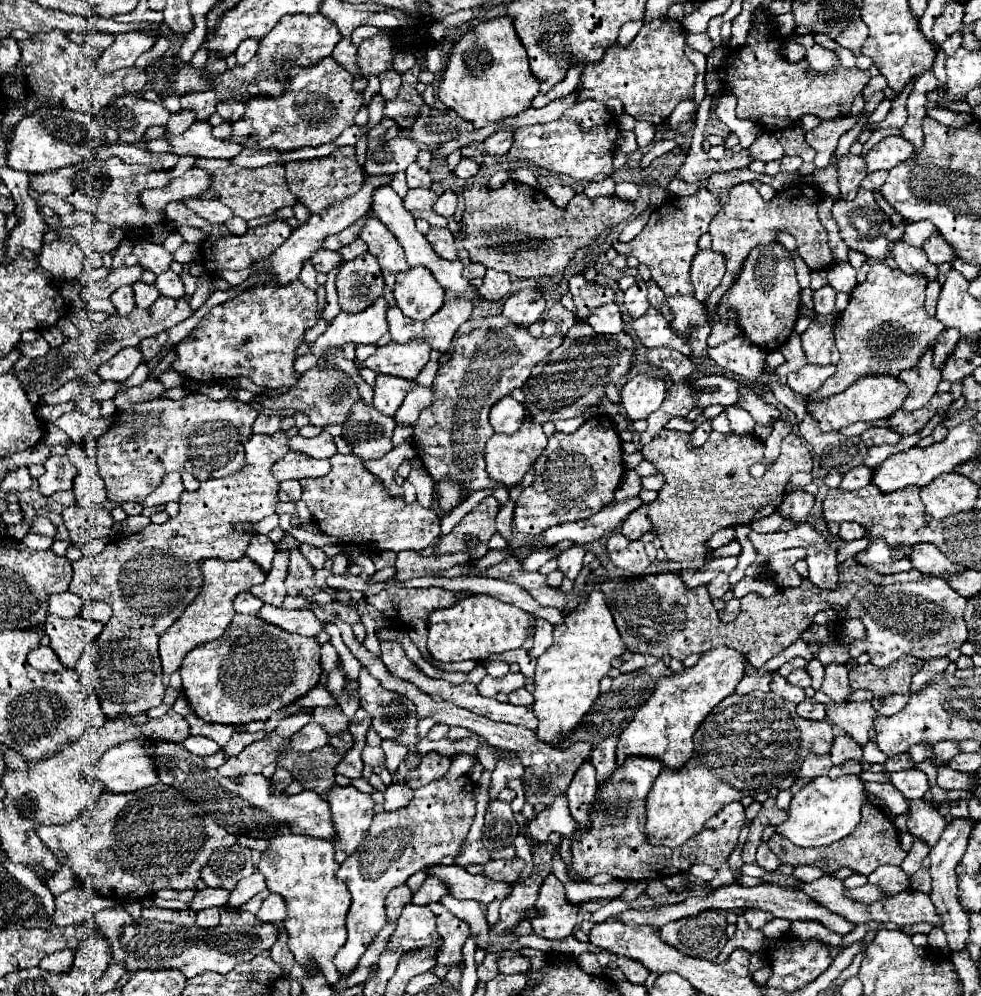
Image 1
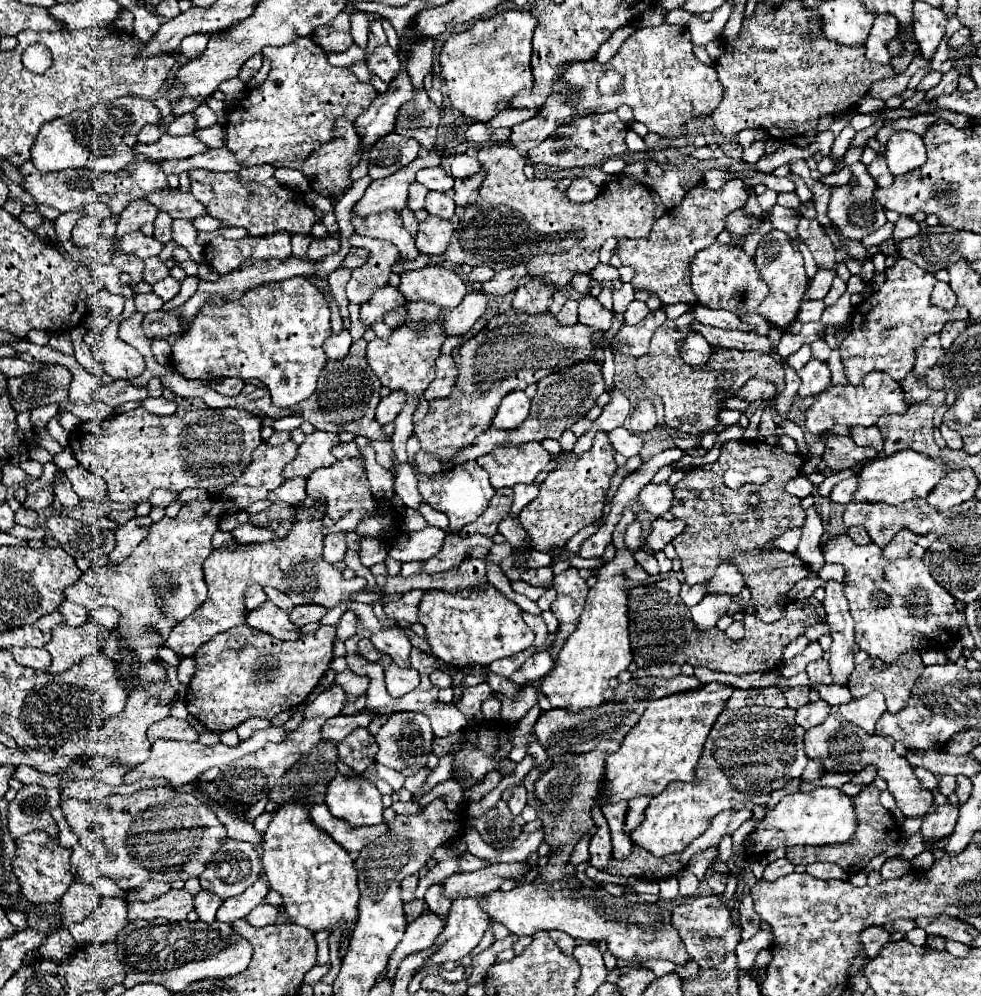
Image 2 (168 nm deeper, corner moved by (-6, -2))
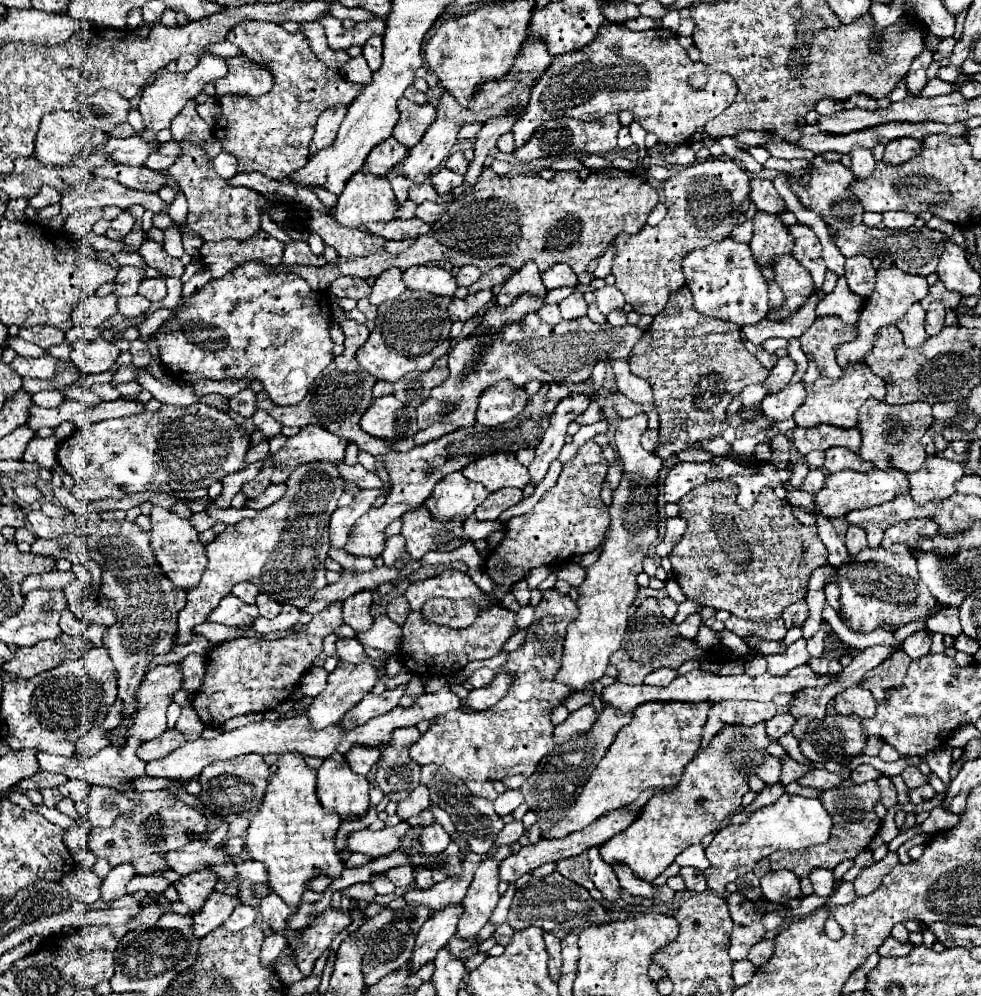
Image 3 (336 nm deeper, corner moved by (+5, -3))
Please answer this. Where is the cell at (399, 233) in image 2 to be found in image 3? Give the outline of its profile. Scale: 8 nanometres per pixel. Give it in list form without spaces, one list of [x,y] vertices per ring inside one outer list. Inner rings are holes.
[[[356,172],[356,176],[352,176],[352,180],[348,180],[344,192],[338,196],[338,204],[334,208],[334,218],[342,226],[366,230],[364,226],[370,222],[396,220],[394,212],[396,212],[396,196],[390,188],[390,182],[382,176],[368,176],[368,174]]]

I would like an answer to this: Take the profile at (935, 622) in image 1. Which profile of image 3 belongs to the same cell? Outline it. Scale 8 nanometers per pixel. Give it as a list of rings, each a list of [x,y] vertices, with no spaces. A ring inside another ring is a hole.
[[[902,544],[876,550],[866,548],[860,554],[850,556],[846,564],[836,568],[836,578],[840,588],[840,618],[852,632],[868,634],[884,624],[898,630],[914,620],[926,622],[936,608],[936,598],[920,584],[914,552]]]

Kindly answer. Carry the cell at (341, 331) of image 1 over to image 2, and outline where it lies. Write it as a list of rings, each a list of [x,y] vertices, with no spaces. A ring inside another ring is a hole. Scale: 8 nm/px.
[[[383,285],[379,287],[379,291],[375,291],[375,295],[371,295],[371,299],[367,299],[367,303],[361,305],[361,317],[365,323],[373,325],[375,321],[383,321],[383,315],[387,311],[393,311],[397,305],[403,305],[403,303],[405,299],[397,291],[397,287]]]

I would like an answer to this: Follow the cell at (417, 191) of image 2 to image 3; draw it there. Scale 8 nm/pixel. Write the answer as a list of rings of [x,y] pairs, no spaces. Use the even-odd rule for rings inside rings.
[[[424,182],[424,184],[414,184],[410,188],[410,200],[416,202],[416,204],[422,204],[424,200],[438,200],[438,194],[434,192],[434,188]]]

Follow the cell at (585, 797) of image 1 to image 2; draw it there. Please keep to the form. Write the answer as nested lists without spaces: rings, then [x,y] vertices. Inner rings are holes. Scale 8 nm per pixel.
[[[593,805],[593,821],[595,821],[597,833],[593,835],[591,845],[589,845],[589,851],[591,851],[589,863],[595,869],[603,869],[611,861],[611,833],[609,833],[609,825],[607,825],[603,813],[595,805]]]

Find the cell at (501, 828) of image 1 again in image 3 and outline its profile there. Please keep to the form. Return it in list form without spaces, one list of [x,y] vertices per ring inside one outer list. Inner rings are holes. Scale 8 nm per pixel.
[[[428,764],[428,766],[422,768],[420,778],[422,778],[422,784],[428,786],[428,790],[430,790],[430,800],[436,802],[438,806],[446,808],[446,812],[450,814],[456,830],[466,836],[466,840],[470,844],[470,850],[476,852],[476,854],[488,852],[488,848],[492,848],[498,832],[504,828],[502,818],[494,812],[494,804],[490,800],[470,796],[468,788],[464,788],[464,782],[454,780],[454,776],[450,772],[446,772],[446,768]]]

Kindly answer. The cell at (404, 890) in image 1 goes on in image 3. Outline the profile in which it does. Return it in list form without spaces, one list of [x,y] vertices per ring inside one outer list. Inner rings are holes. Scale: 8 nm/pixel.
[[[412,864],[396,866],[396,868],[390,868],[390,870],[386,872],[386,876],[388,876],[388,880],[390,880],[396,888],[406,888],[406,886],[412,882],[412,870],[414,870]]]

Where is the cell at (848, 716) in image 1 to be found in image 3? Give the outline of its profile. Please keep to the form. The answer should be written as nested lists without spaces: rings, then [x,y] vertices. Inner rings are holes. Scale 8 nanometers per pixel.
[[[856,686],[856,688],[844,690],[836,696],[834,708],[838,714],[844,714],[844,716],[856,714],[860,718],[872,718],[876,712],[876,700],[872,698],[872,694],[866,688]]]

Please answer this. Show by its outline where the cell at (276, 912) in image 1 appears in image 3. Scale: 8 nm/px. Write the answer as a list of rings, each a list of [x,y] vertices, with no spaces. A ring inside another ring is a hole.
[[[240,904],[232,916],[224,922],[224,928],[232,930],[232,932],[238,932],[238,930],[244,930],[248,926],[254,926],[258,920],[258,910],[250,904]]]

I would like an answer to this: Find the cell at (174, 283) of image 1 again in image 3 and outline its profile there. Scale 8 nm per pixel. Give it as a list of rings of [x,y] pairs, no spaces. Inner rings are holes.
[[[146,278],[140,284],[140,296],[148,298],[150,302],[160,302],[166,296],[166,284],[162,280],[154,280],[154,278]]]

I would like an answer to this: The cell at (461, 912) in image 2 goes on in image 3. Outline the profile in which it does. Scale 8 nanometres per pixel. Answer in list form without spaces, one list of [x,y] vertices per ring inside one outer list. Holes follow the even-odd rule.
[[[500,846],[496,854],[492,854],[488,860],[484,860],[476,874],[472,884],[468,886],[468,892],[464,896],[462,904],[462,916],[458,920],[456,936],[462,940],[474,938],[482,926],[488,922],[492,910],[496,908],[500,894],[498,894],[498,880],[496,880],[496,868],[504,856],[510,856],[512,848],[510,846]]]

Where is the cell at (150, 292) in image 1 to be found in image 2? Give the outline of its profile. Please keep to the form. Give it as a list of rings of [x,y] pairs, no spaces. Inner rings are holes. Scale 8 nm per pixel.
[[[141,293],[141,295],[135,295],[135,307],[139,313],[151,313],[151,311],[159,311],[163,305],[163,299],[159,299],[157,295],[153,293]]]

